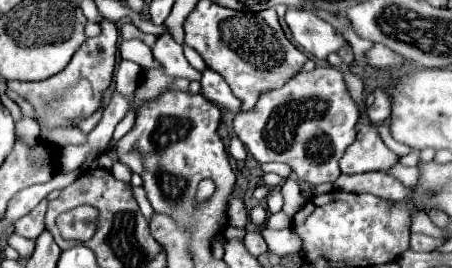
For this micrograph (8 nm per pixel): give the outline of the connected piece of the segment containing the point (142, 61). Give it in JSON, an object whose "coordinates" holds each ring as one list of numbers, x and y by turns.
{"coordinates":[[139,39,121,41,119,51,121,51,123,59,139,63,143,69,159,67,159,63,155,61,151,49]]}

